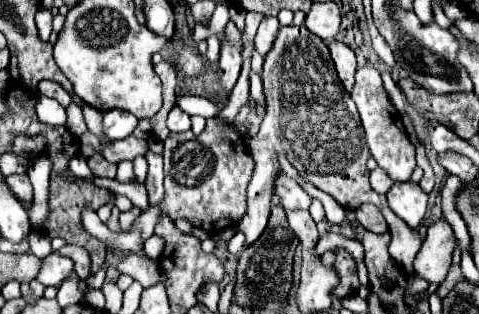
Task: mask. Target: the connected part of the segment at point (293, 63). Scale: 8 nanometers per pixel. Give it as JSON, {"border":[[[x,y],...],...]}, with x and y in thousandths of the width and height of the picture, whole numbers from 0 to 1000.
{"border":[[[585,86],[568,156],[551,182],[547,252],[555,366],[539,430],[518,443],[518,475],[530,506],[530,551],[514,615],[518,666],[497,710],[497,729],[514,748],[514,780],[530,774],[559,710],[576,551],[585,551],[580,494],[597,494],[626,564],[697,627],[718,666],[747,666],[756,646],[793,659],[818,758],[810,799],[839,854],[860,863],[860,831],[881,761],[810,666],[806,624],[781,608],[768,583],[764,513],[772,500],[772,475],[760,443],[747,347],[706,252],[676,131],[639,86]]]}

